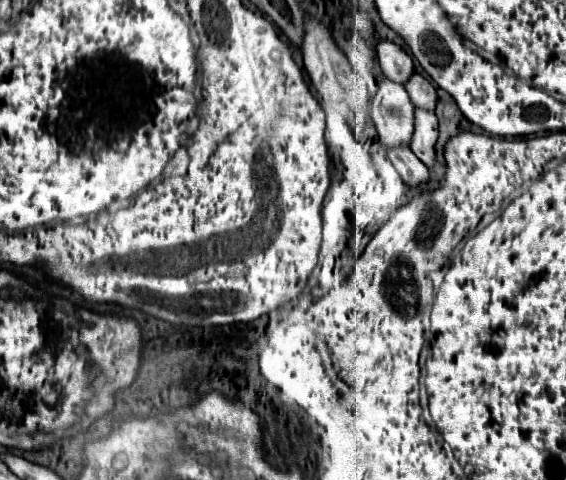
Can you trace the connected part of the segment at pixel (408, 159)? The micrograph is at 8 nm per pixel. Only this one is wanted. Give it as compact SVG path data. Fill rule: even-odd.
M406 144L388 148L388 158L394 164L394 168L400 172L406 184L418 186L428 180L428 168L422 164L422 160L418 160L418 156L414 156L414 152L410 152Z

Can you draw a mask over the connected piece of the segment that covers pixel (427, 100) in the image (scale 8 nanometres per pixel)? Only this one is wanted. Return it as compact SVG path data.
M412 72L410 78L406 80L404 88L410 94L410 100L412 100L414 106L434 110L434 106L436 106L436 90L422 74Z

